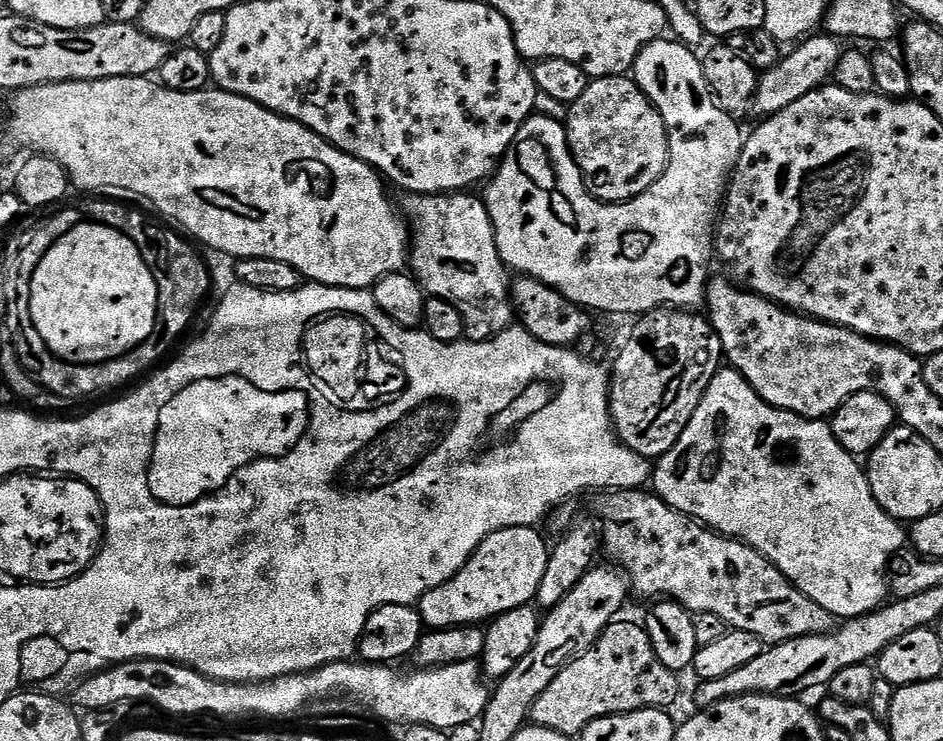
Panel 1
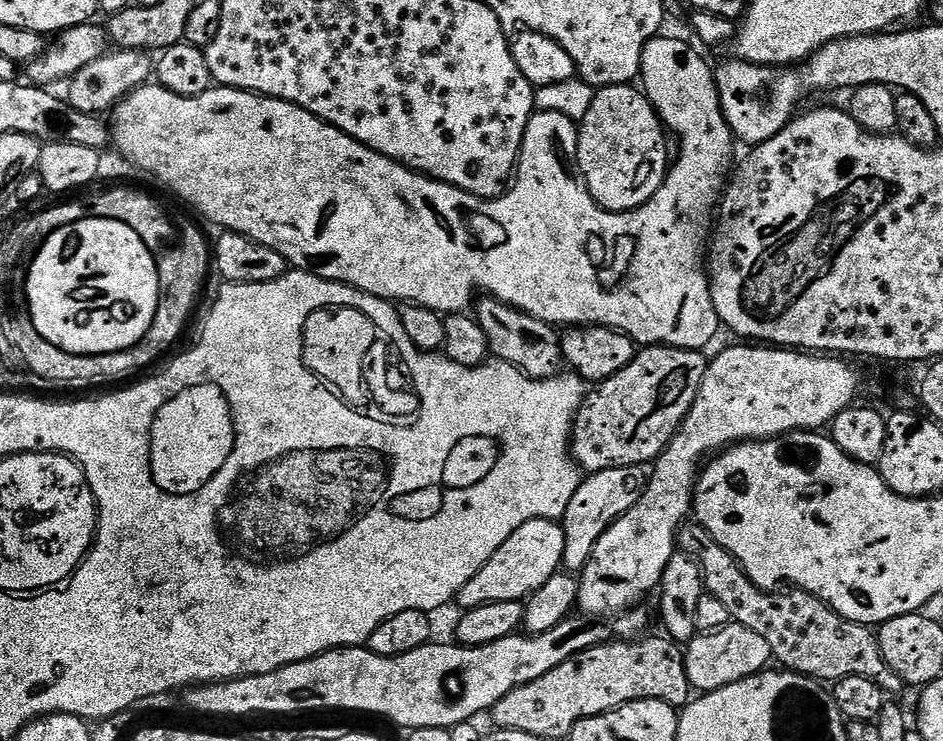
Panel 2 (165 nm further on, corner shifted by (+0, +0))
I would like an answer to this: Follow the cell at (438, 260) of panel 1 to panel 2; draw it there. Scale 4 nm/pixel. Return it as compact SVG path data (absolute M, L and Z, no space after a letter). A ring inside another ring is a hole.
M484 298L474 308L474 315L488 340L488 351L497 360L513 364L519 372L524 372L531 380L545 380L557 375L562 368L560 339L555 327L530 314L511 308L500 300Z

